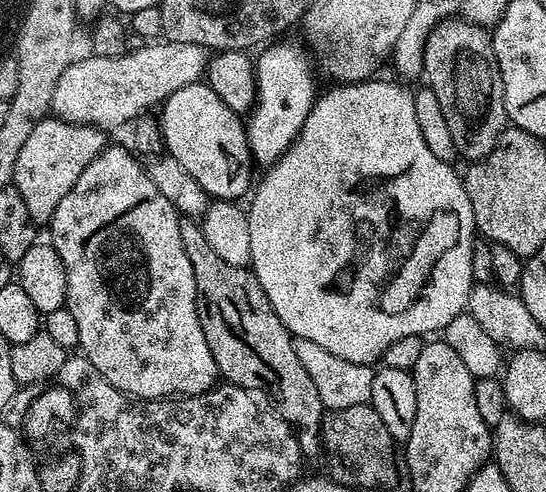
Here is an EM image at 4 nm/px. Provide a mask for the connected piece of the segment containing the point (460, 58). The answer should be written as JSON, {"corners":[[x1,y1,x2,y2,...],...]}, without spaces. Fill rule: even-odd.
{"corners":[[464,18,440,21,427,38,422,77,426,87,437,95,460,157,467,162,487,157,509,122,504,104,504,80,490,33]]}

